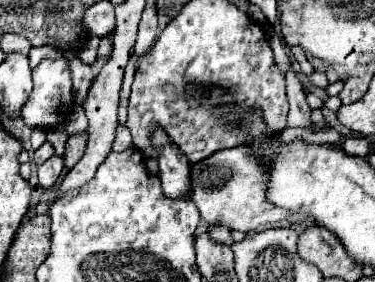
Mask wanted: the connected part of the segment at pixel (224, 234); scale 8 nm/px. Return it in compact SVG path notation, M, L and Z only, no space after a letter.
M212 223L206 231L210 235L210 239L214 243L220 243L220 245L232 245L232 235L230 235L230 229L226 227L220 227L218 223Z

